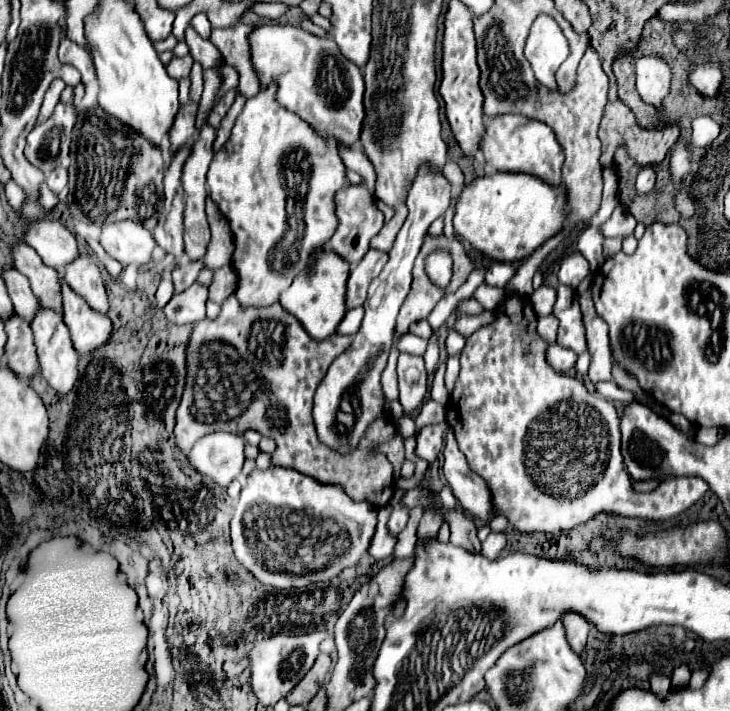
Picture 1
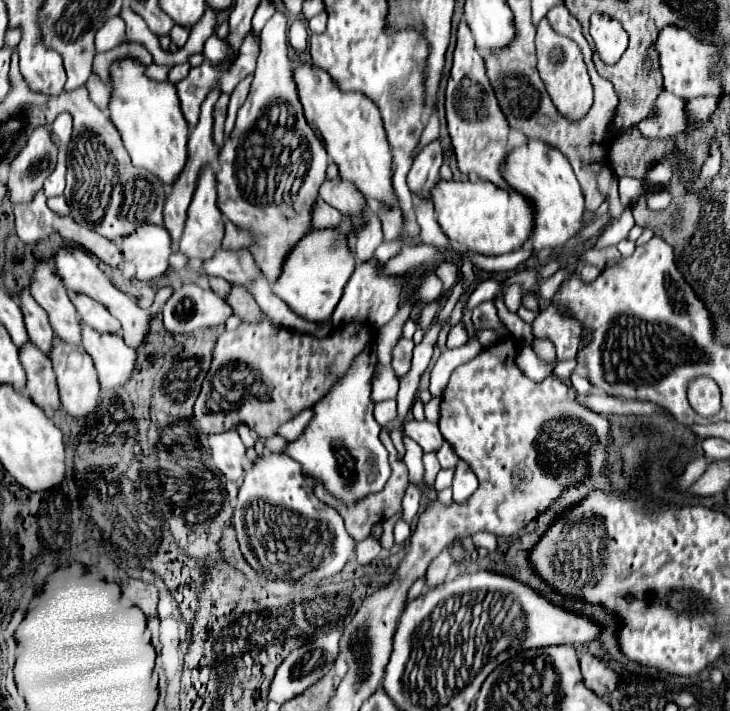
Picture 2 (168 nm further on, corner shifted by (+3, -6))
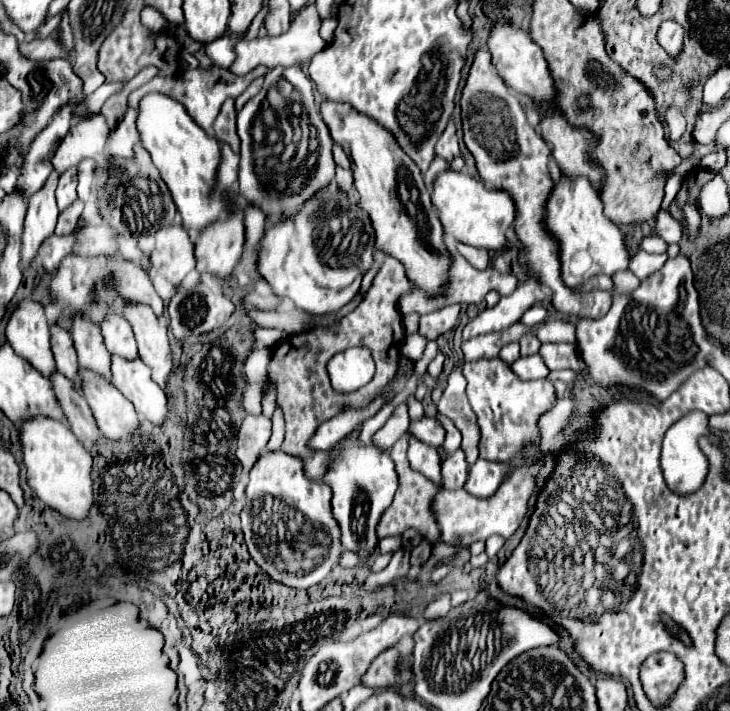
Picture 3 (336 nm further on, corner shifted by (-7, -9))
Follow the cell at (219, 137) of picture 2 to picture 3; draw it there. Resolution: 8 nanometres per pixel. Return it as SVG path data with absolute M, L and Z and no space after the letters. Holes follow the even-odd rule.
M226 99L222 105L216 121L214 121L214 135L216 139L228 143L234 153L240 149L240 139L236 135L236 111L234 111L234 99Z

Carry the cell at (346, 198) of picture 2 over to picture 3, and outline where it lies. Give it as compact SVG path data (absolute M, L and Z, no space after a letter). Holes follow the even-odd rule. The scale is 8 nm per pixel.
M336 169L336 185L340 191L348 191L352 189L352 171L344 171L344 169Z

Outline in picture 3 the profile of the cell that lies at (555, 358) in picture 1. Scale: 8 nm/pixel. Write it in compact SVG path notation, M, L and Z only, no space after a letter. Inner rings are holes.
M538 353L520 357L520 359L516 359L510 367L512 367L512 371L514 371L520 379L546 379L548 373L550 373Z

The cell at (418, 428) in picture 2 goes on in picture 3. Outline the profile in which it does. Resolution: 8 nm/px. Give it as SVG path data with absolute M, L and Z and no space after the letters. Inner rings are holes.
M422 417L416 423L410 423L408 431L412 433L412 437L416 437L418 441L430 445L430 447L442 447L444 441L444 427L438 419L432 417Z

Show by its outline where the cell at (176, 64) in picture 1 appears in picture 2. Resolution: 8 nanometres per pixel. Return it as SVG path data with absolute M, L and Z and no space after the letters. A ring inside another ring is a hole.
M150 64L146 66L146 76L152 78L152 80L166 80L168 76L168 66L156 66L156 64Z

